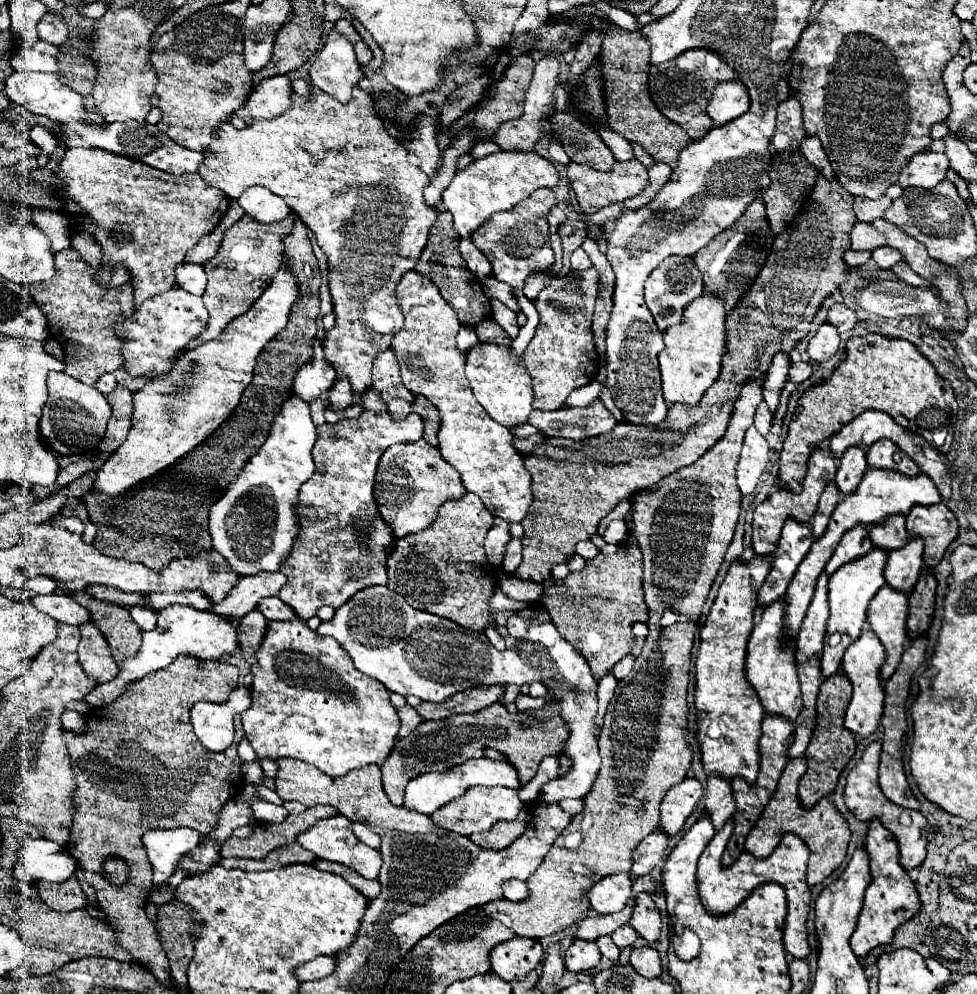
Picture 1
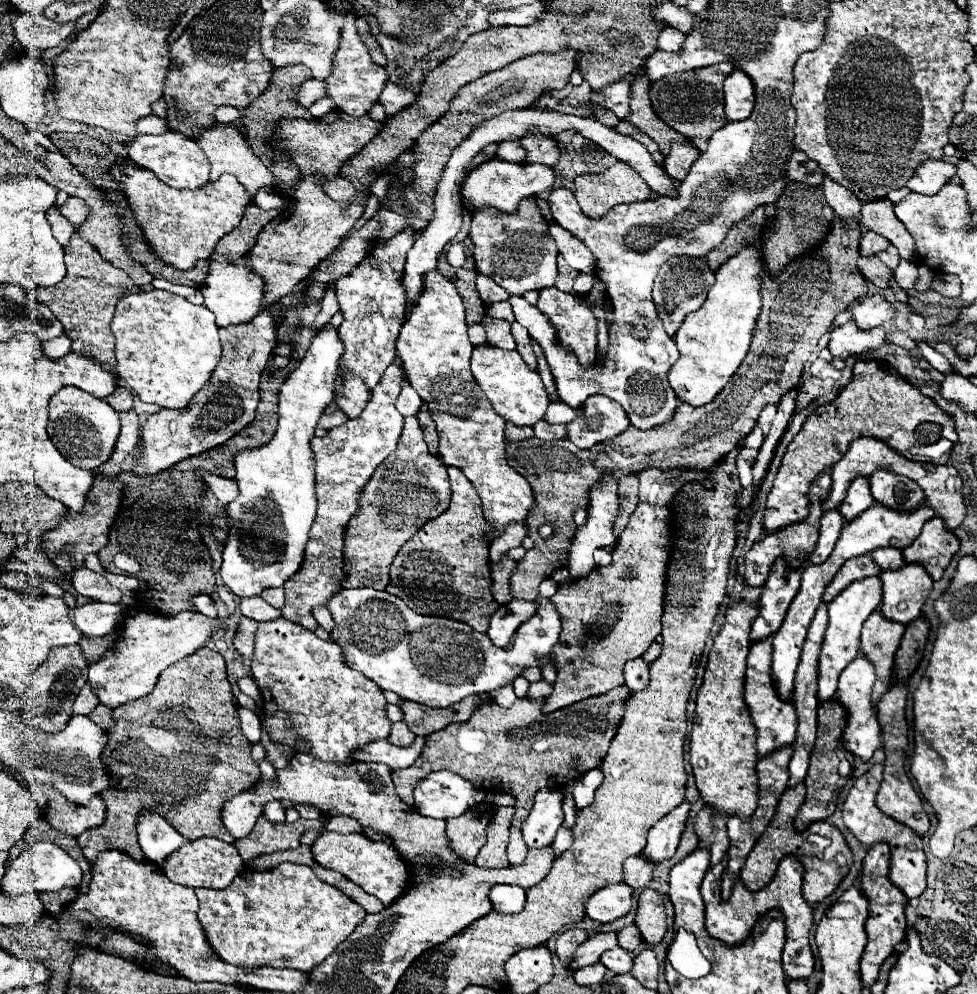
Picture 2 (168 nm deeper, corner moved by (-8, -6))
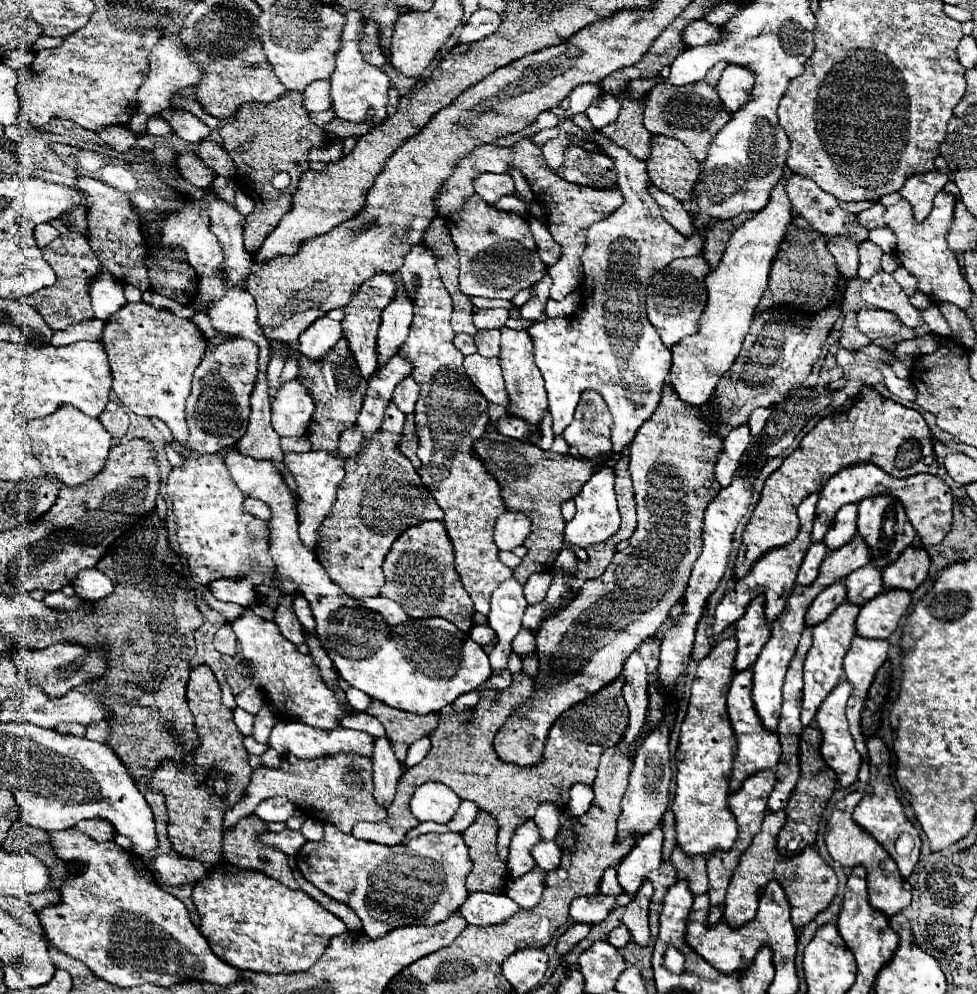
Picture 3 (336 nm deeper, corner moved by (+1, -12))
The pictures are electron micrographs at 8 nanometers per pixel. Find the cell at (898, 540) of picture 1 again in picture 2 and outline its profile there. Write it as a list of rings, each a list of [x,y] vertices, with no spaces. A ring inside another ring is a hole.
[[[876,548],[872,554],[874,562],[882,568],[882,570],[896,570],[900,566],[904,566],[904,554],[900,548]]]

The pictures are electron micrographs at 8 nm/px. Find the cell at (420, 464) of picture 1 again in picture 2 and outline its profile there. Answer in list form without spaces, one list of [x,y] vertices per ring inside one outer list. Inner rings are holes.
[[[416,416],[404,418],[404,432],[400,436],[396,452],[392,452],[372,474],[370,482],[366,484],[360,496],[360,514],[348,522],[346,528],[346,542],[344,542],[344,572],[348,578],[344,580],[344,588],[376,588],[384,590],[390,582],[390,564],[396,558],[398,550],[408,542],[416,530],[420,530],[428,520],[440,516],[450,504],[450,482],[446,474],[446,464],[442,464],[440,456],[430,454],[424,442],[422,428]]]

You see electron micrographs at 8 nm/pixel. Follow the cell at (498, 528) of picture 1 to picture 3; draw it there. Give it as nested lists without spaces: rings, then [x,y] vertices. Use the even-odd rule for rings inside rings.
[[[503,512],[495,522],[495,544],[499,550],[521,546],[531,530],[531,520],[525,514]]]

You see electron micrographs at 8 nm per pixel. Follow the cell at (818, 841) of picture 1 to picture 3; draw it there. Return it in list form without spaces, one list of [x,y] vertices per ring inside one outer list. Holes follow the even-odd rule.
[[[783,810],[767,814],[763,820],[763,826],[761,826],[761,832],[753,838],[751,846],[743,852],[741,862],[739,862],[739,866],[731,878],[729,890],[727,890],[725,918],[723,920],[727,922],[729,928],[745,926],[751,918],[755,918],[759,898],[771,880],[777,880],[781,884],[781,888],[785,890],[787,900],[791,904],[791,922],[797,930],[807,926],[819,912],[823,912],[831,904],[831,900],[837,892],[835,872],[821,860],[817,850],[811,846],[793,858],[781,856],[775,848],[775,838],[777,838],[783,824],[785,824],[785,812]]]

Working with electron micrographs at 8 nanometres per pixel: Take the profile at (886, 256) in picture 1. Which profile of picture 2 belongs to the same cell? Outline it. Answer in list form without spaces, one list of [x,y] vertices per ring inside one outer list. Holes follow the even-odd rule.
[[[900,260],[898,268],[894,270],[894,280],[898,282],[898,286],[910,290],[914,288],[916,278],[918,278],[918,266],[912,260]]]

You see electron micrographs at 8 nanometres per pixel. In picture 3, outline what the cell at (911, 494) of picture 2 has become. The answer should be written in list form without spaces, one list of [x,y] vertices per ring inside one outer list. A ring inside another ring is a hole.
[[[879,496],[879,498],[865,498],[859,502],[859,516],[857,516],[857,534],[867,542],[871,550],[871,564],[879,566],[881,570],[895,562],[899,554],[909,548],[915,540],[915,530],[911,528],[903,506],[891,498],[891,496]]]

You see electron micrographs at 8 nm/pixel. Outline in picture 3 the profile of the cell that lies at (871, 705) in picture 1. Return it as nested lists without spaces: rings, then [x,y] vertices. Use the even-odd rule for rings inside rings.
[[[843,680],[823,700],[823,706],[819,706],[819,710],[815,714],[815,726],[821,730],[821,736],[823,736],[823,740],[821,740],[821,756],[827,762],[827,766],[837,774],[837,780],[839,780],[841,788],[849,788],[857,780],[857,772],[859,772],[859,764],[861,764],[861,756],[855,750],[853,738],[849,734],[849,724],[847,724],[847,718],[845,718],[845,706],[847,706],[849,696],[851,696],[851,686]]]

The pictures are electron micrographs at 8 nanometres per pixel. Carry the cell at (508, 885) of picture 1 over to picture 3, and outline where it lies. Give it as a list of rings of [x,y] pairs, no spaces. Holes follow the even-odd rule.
[[[475,892],[459,908],[463,920],[471,926],[491,926],[507,920],[519,906],[507,894]]]

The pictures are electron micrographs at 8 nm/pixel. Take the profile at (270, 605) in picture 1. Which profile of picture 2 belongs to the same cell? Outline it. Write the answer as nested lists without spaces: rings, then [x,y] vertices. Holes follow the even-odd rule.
[[[260,596],[242,598],[240,600],[240,610],[242,610],[244,616],[248,616],[248,618],[252,618],[256,622],[270,622],[270,620],[278,620],[282,616],[282,612],[278,608],[272,608]]]

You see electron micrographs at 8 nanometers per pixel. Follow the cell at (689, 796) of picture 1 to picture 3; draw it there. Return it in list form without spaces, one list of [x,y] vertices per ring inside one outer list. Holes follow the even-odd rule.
[[[657,826],[647,836],[641,836],[633,850],[619,862],[617,866],[617,880],[623,886],[625,894],[635,894],[641,888],[643,878],[653,868],[661,864],[661,844],[663,844],[663,830]]]

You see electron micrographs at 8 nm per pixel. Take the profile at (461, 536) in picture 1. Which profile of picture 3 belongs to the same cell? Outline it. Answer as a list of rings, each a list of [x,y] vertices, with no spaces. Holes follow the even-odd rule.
[[[427,520],[407,528],[391,546],[385,562],[383,562],[385,586],[381,588],[381,596],[395,600],[415,618],[441,616],[453,622],[459,630],[469,632],[473,626],[471,612],[473,602],[465,588],[461,586],[459,574],[453,564],[453,546],[447,536],[447,530],[441,520]]]

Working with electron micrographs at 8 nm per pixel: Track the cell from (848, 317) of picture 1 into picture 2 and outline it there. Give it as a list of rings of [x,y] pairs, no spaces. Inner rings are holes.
[[[866,296],[852,310],[852,320],[856,320],[858,328],[876,328],[892,318],[892,306],[882,296]]]

